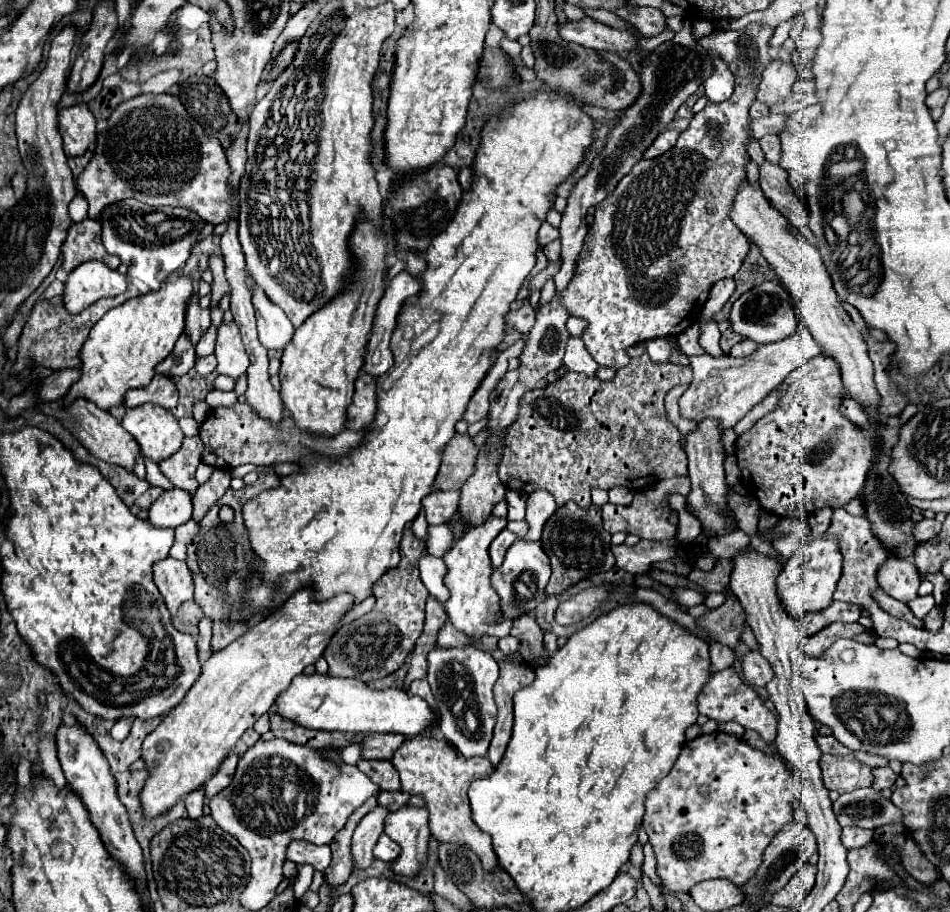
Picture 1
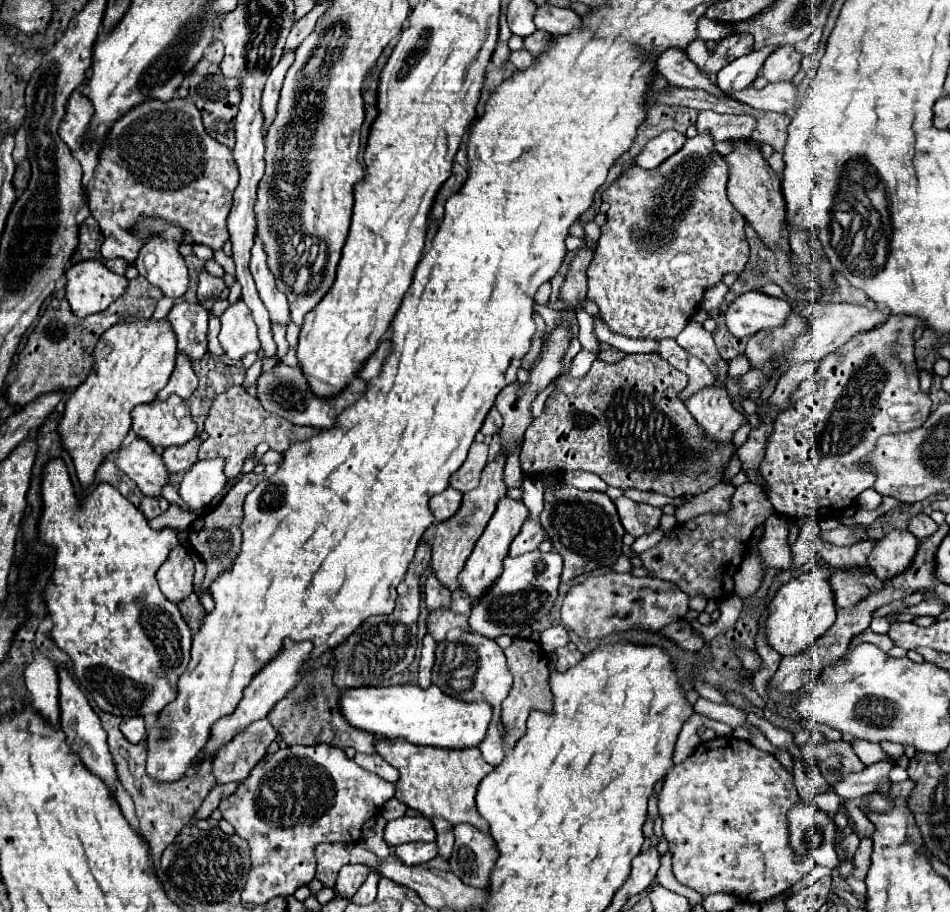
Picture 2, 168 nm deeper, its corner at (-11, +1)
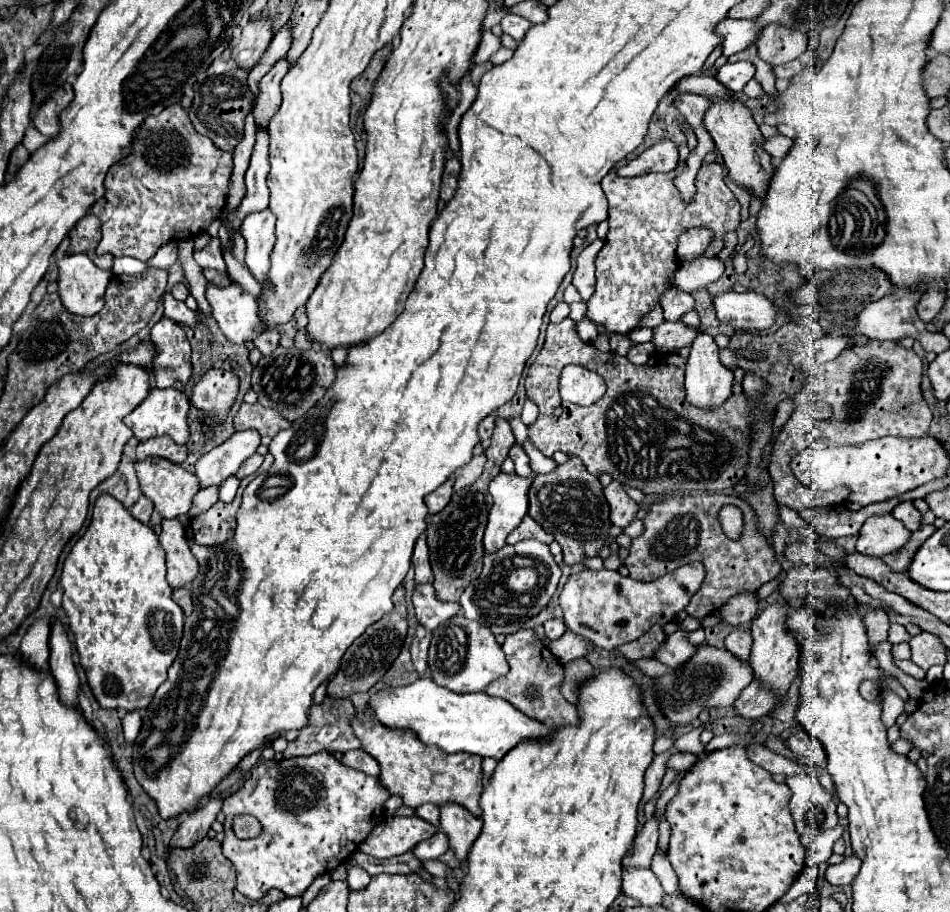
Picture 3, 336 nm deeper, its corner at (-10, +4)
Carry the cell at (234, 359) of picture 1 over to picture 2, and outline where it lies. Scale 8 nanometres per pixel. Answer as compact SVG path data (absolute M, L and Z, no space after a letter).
M235 302L221 316L219 342L231 360L241 360L249 352L259 352L257 326L245 302Z

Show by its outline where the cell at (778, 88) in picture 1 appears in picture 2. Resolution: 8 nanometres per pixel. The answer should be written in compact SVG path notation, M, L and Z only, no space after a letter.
M779 46L763 64L761 74L769 82L791 82L801 70L801 54L793 46Z

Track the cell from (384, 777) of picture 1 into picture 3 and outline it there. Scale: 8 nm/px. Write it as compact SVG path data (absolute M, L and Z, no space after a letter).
M362 749L358 751L348 751L342 755L340 759L344 765L352 767L352 769L358 769L358 771L364 771L366 775L372 775L372 777L378 777L380 775L380 767L378 767L378 761L374 757L370 757L368 753L364 753Z

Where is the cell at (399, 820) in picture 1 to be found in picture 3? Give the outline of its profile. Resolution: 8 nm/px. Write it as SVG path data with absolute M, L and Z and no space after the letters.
M390 817L376 825L372 833L358 847L376 859L396 857L400 853L412 851L420 841L432 837L438 829L420 817Z

